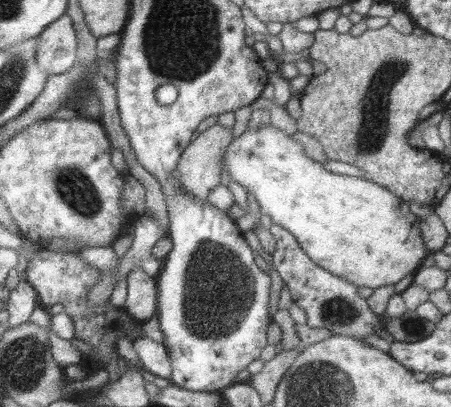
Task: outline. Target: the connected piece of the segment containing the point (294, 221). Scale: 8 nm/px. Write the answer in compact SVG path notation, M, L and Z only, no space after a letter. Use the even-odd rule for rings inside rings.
M272 124L247 129L234 138L223 155L222 168L232 180L253 194L258 204L258 214L248 213L236 220L243 234L255 229L261 216L268 214L274 224L293 234L317 266L355 286L376 289L383 285L395 285L408 273L415 273L431 254L423 243L420 229L422 218L411 212L409 202L367 178L349 178L329 172L323 163L313 160L306 153L300 142Z

